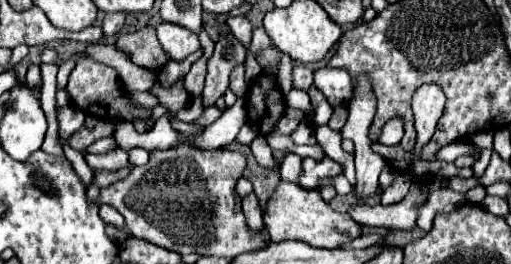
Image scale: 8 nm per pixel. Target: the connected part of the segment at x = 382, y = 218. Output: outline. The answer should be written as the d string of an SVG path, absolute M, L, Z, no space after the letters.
M412 183L408 195L402 203L384 207L384 205L366 205L366 203L354 203L350 207L350 217L360 225L372 225L372 227L388 227L388 229L412 229L416 225L418 211L422 203L426 201L426 189L424 185Z

